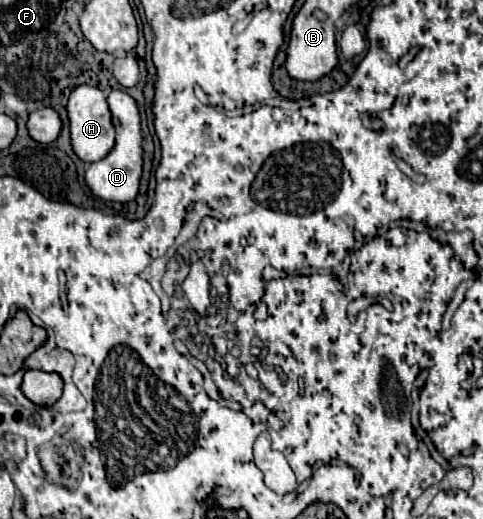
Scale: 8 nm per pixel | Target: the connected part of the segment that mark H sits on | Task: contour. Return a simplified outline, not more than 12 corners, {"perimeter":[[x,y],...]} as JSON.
{"perimeter":[[78,85],[68,97],[70,141],[84,163],[114,145],[104,93]]}

